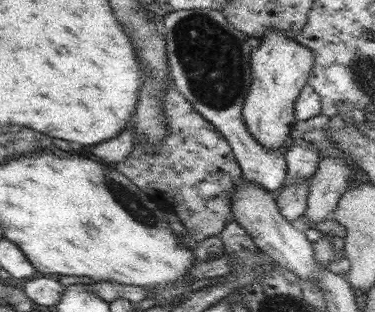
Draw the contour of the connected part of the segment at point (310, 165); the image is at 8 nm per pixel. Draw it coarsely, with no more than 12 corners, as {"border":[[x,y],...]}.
{"border":[[298,141],[284,150],[283,186],[313,178],[320,163],[313,144]]}

